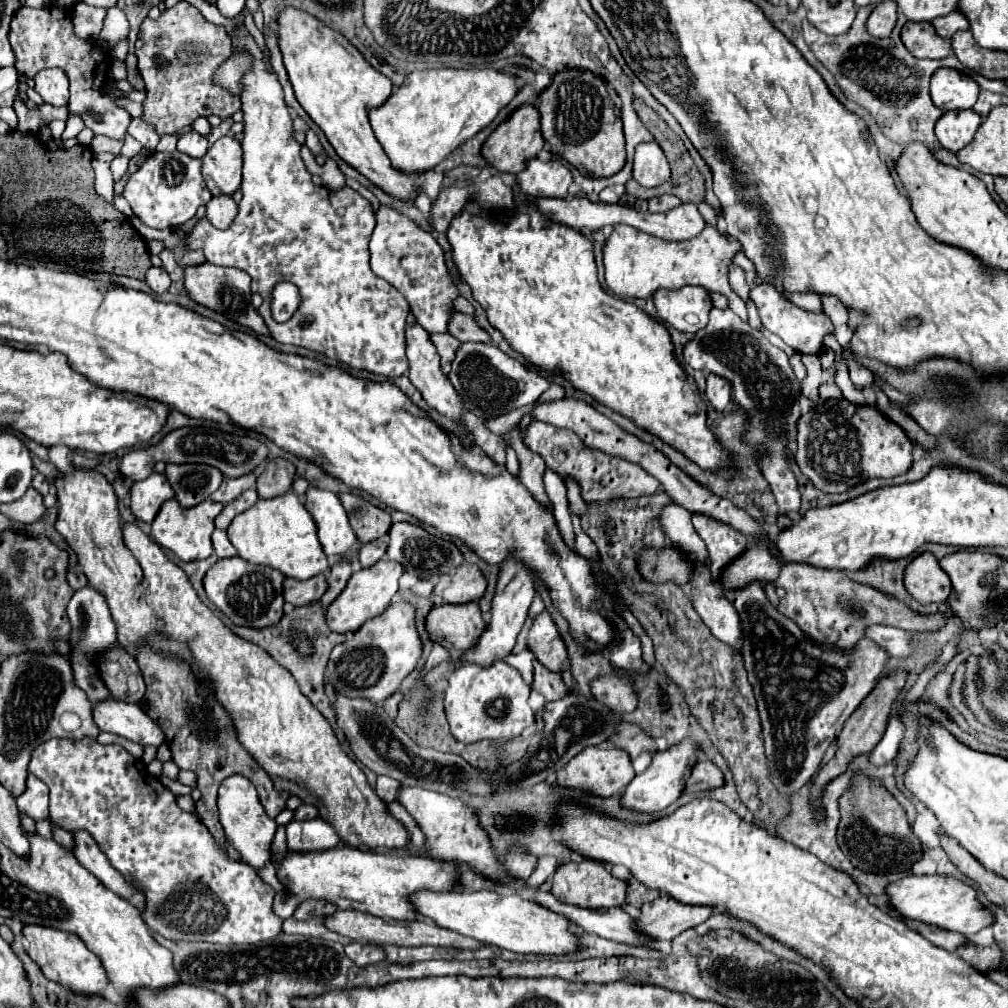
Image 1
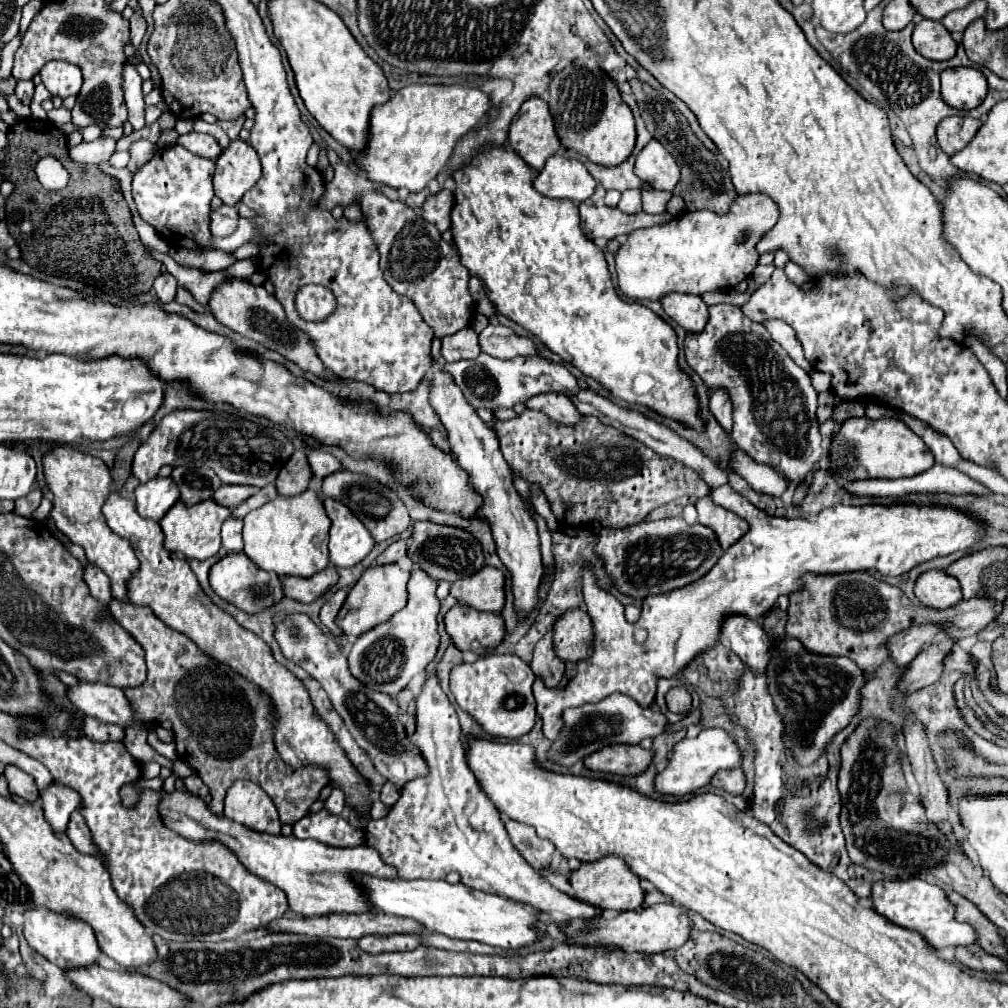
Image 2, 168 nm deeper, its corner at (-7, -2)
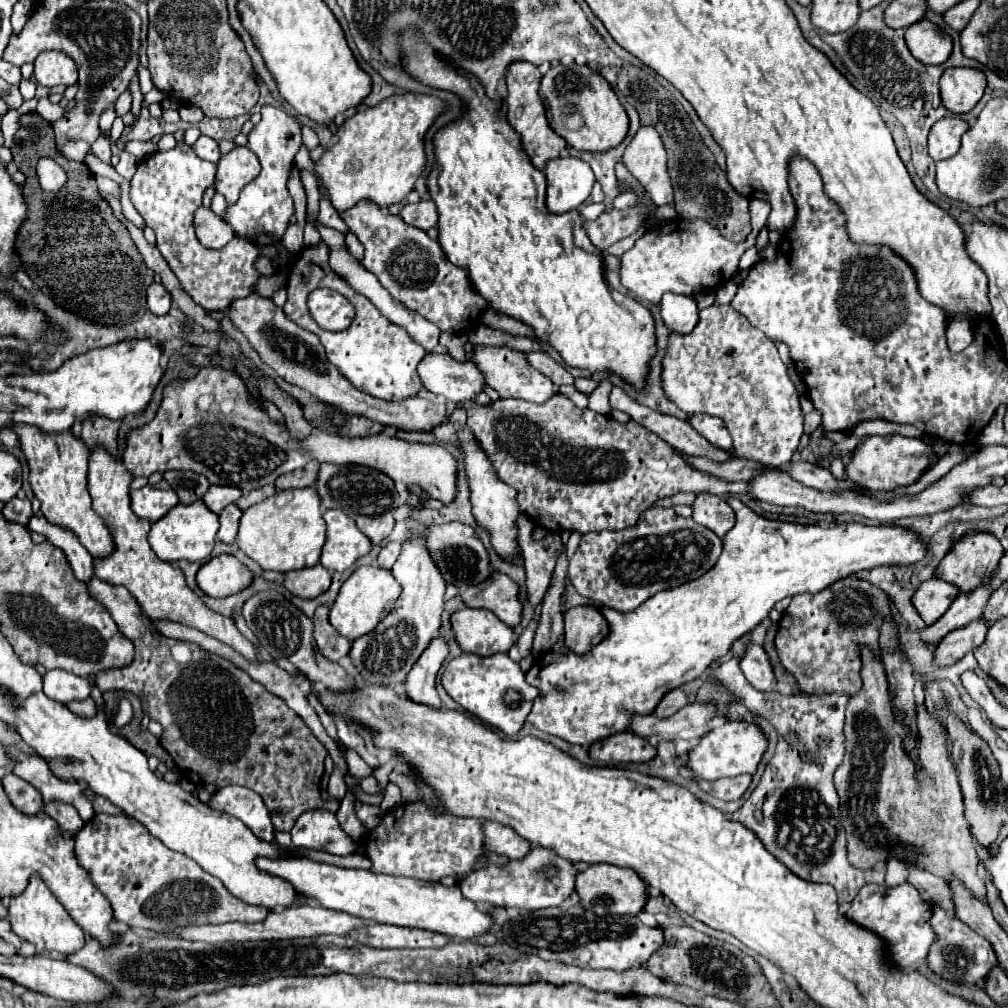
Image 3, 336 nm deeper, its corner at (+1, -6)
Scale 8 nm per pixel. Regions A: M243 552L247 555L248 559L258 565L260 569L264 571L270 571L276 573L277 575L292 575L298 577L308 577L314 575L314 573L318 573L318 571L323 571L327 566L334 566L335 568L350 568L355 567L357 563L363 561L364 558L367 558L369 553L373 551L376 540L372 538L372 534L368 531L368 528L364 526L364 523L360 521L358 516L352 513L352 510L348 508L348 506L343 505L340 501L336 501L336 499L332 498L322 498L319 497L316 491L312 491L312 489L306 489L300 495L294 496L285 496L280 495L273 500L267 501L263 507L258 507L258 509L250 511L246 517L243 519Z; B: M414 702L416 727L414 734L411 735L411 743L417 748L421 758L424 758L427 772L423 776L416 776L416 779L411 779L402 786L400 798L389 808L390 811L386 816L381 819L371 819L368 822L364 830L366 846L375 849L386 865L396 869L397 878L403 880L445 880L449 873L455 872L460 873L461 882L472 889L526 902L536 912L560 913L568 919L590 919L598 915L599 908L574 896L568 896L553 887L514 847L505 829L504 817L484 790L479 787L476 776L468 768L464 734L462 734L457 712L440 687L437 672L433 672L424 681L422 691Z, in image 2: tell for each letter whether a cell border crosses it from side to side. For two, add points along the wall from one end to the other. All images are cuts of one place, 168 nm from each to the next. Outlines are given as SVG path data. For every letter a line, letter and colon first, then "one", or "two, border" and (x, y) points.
A: two, border (323, 498), (322, 503), (330, 522), (327, 543), (329, 565)
B: one

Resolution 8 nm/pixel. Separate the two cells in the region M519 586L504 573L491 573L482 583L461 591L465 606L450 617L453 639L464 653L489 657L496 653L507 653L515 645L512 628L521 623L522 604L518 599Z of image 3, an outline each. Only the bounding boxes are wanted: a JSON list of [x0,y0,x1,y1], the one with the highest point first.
[[461,573,522,628],[450,606,515,657]]

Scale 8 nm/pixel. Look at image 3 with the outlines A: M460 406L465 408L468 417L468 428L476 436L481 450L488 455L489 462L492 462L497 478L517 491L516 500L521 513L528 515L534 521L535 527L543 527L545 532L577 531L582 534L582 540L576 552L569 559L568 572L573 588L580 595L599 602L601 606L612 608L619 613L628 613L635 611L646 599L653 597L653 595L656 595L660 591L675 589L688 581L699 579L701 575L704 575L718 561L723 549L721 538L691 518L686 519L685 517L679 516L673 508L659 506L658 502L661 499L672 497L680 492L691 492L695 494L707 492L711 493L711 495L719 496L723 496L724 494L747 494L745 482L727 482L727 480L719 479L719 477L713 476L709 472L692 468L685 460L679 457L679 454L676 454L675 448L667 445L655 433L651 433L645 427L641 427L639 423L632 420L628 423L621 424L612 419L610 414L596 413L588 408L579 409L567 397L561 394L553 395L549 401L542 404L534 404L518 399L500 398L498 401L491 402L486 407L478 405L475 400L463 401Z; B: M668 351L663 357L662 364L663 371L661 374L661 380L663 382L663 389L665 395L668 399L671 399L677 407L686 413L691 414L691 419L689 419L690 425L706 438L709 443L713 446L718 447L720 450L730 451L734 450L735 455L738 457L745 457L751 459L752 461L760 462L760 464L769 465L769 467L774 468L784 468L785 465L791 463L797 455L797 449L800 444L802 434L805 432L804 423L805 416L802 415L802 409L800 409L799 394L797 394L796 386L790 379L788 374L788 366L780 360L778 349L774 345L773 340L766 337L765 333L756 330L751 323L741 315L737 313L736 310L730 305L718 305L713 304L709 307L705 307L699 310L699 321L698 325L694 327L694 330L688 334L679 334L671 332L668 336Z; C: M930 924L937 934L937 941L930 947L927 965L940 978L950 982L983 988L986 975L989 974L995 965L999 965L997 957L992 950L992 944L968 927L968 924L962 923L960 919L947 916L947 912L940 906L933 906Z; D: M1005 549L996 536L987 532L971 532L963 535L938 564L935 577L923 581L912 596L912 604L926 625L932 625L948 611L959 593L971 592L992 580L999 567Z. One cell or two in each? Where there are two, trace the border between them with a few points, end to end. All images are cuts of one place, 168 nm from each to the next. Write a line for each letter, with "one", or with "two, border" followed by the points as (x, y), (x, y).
A: two, border (657, 503), (650, 506), (632, 526), (618, 530), (595, 530), (587, 532), (582, 536)
B: two, border (692, 415), (695, 412), (706, 412), (718, 417), (729, 432), (733, 449)
C: one
D: two, border (935, 576), (953, 584), (961, 592)

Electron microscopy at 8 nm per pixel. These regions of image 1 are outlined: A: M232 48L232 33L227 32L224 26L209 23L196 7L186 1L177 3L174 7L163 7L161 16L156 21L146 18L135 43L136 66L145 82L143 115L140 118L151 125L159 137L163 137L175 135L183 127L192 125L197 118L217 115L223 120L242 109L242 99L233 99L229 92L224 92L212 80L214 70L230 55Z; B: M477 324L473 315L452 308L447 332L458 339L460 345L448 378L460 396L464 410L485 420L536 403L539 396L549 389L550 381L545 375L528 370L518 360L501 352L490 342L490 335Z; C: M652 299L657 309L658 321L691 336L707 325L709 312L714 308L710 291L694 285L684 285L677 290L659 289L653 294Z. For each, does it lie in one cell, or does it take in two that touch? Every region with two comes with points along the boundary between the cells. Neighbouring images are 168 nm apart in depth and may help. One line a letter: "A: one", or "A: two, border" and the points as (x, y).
A: one
B: two, border (460, 342), (467, 340), (489, 342)
C: one

